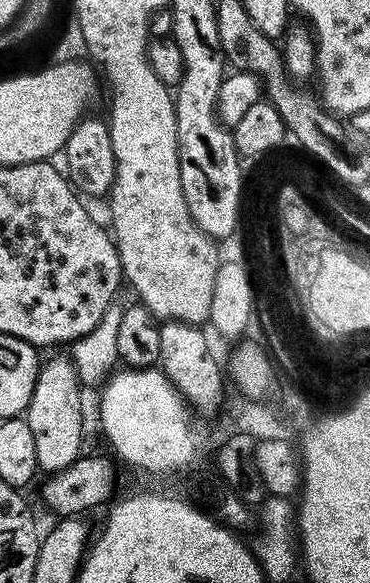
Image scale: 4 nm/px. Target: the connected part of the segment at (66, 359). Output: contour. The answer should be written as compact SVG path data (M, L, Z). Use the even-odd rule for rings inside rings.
M69 356L54 357L39 368L24 419L36 439L36 459L43 474L58 473L83 456L82 391L84 389L79 382L77 367Z

